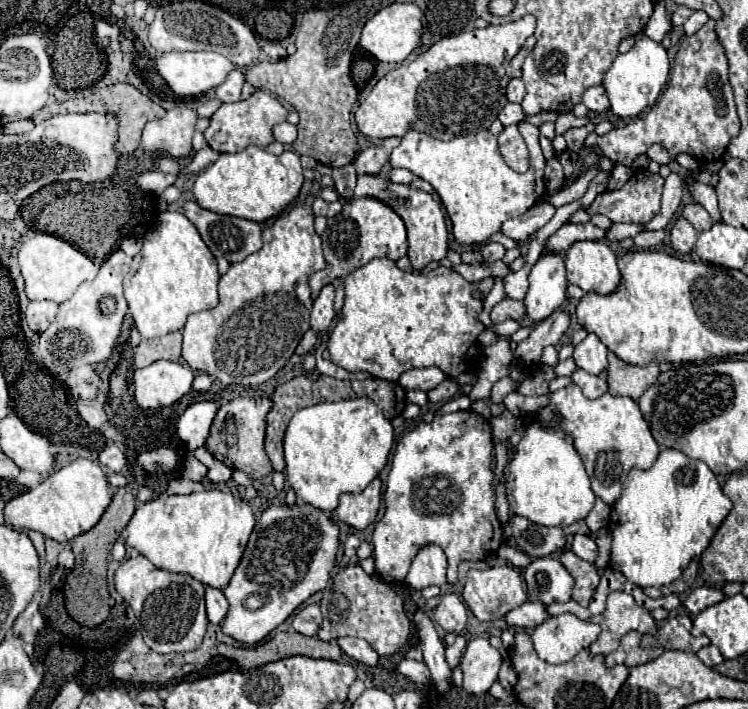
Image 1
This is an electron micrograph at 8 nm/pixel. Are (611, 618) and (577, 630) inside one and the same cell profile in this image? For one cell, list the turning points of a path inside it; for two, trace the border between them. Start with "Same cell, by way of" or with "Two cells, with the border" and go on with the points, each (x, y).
Two cells, with the border (589, 648), (598, 639), (601, 631), (601, 627), (590, 620)

